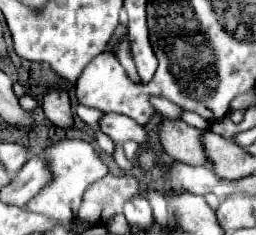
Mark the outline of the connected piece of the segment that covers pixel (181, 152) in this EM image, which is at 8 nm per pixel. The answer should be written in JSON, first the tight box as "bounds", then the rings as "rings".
{"bounds":[158,118,206,166],"rings":[[[162,118],[158,128],[160,128],[158,140],[166,154],[190,166],[206,164],[198,128],[192,128],[182,120],[170,120],[170,118]]]}

